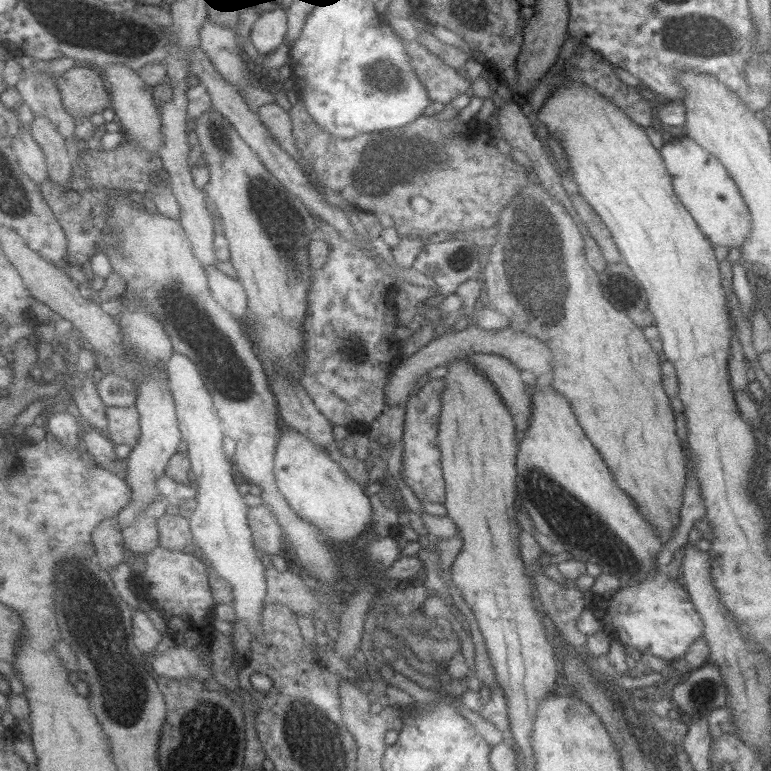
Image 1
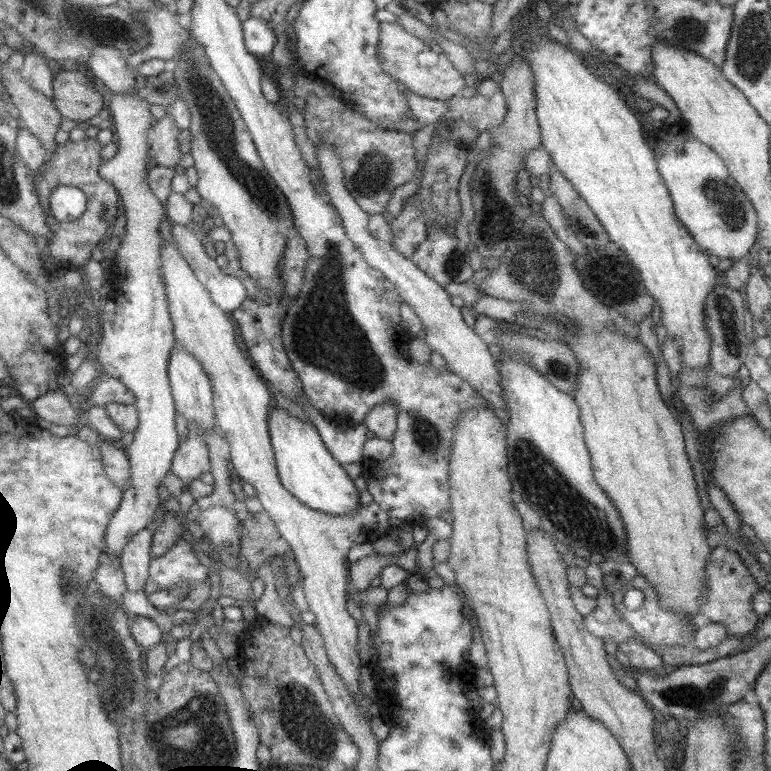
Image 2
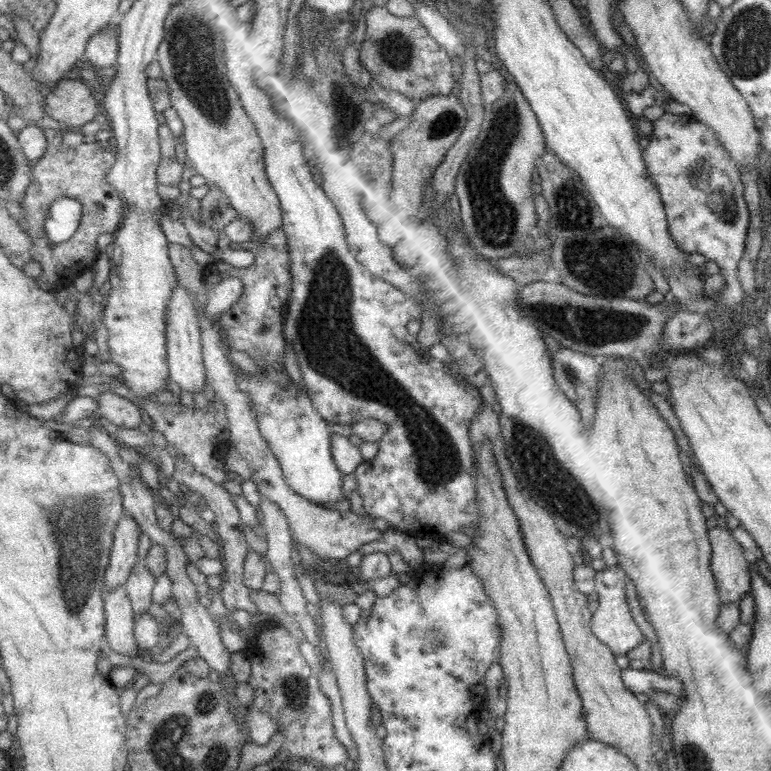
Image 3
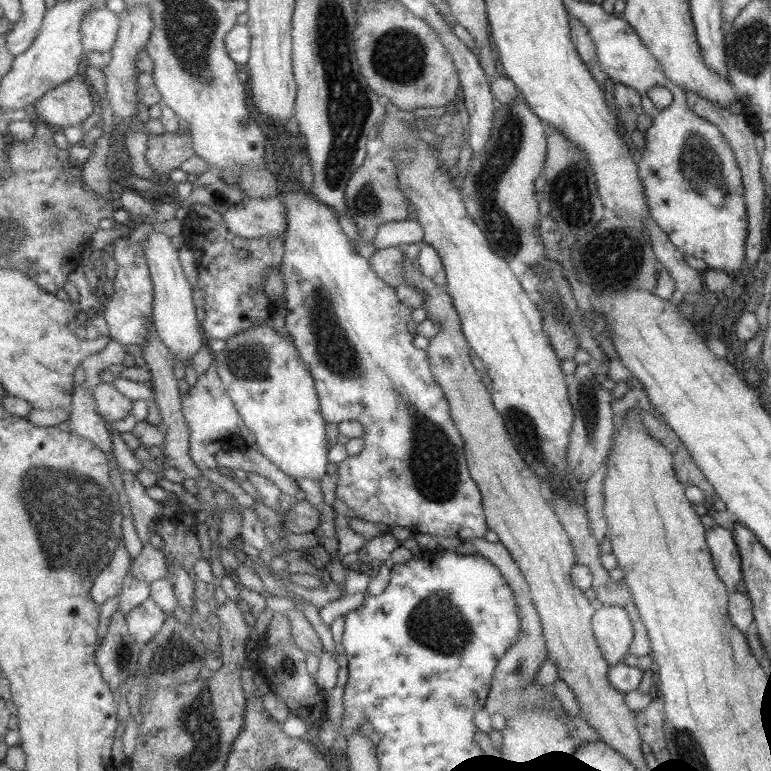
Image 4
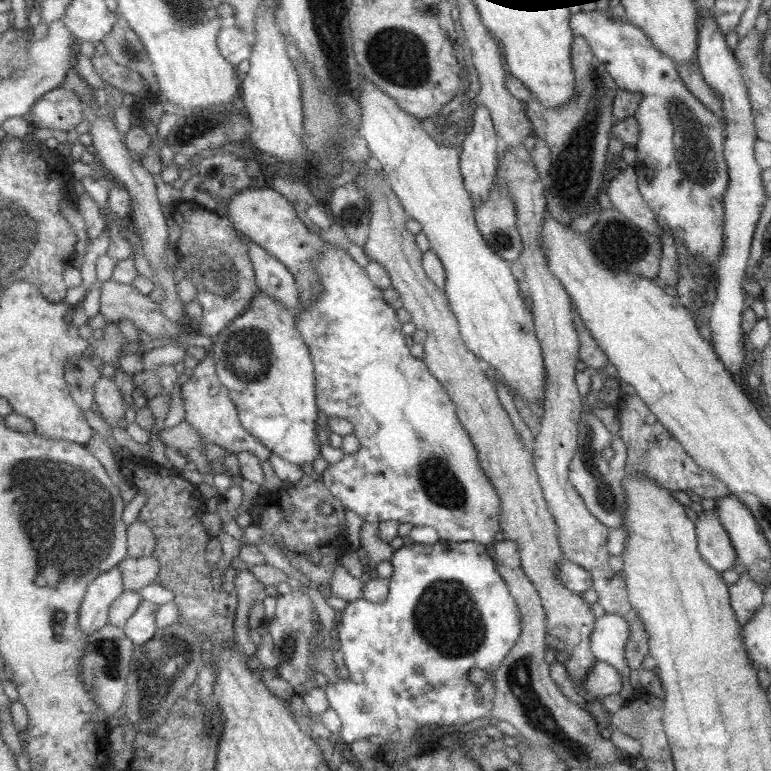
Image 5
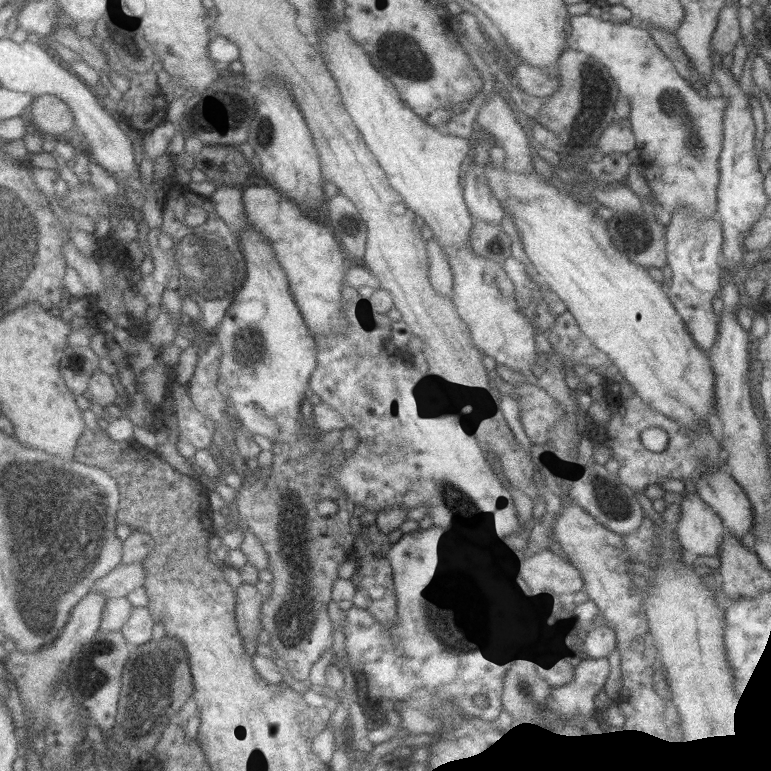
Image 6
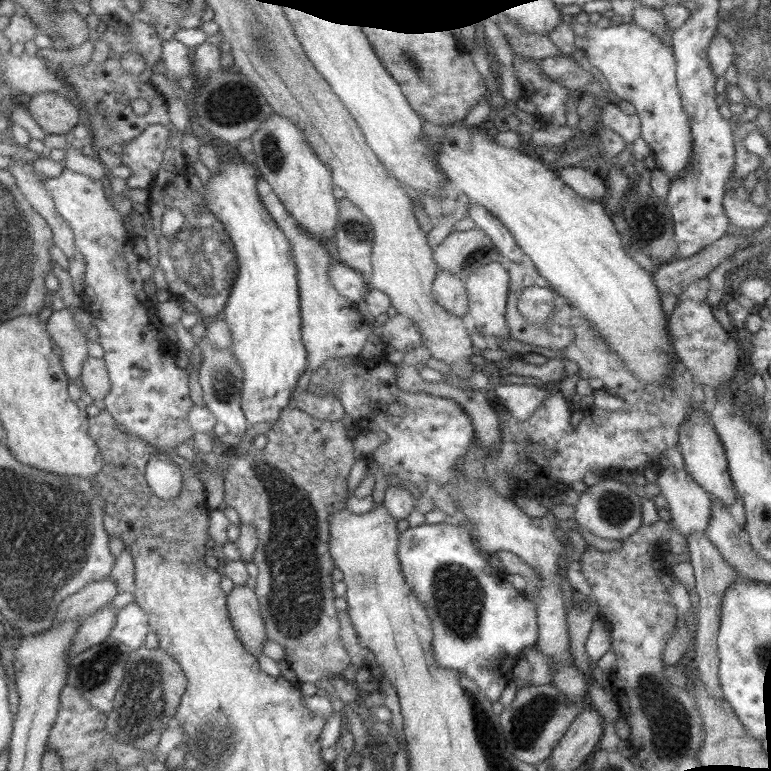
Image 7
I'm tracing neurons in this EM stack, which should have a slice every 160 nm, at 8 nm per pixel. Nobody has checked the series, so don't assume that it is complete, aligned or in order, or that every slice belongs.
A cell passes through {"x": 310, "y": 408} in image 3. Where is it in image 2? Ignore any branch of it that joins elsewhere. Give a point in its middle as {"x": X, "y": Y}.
{"x": 309, "y": 470}

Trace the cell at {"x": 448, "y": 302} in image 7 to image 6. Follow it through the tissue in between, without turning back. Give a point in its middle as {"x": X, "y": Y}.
{"x": 440, "y": 277}

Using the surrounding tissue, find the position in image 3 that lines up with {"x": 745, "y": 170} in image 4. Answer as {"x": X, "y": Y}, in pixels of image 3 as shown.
{"x": 742, "y": 166}

